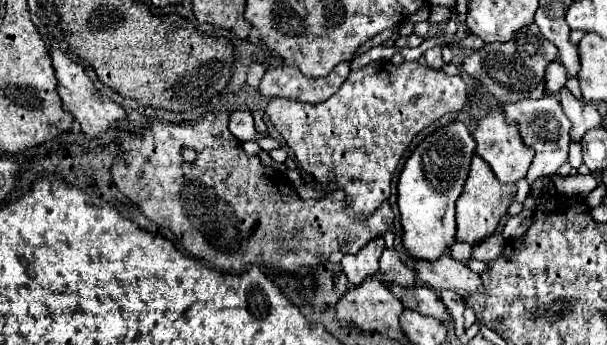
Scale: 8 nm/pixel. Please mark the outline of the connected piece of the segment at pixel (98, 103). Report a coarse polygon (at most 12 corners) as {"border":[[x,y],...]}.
{"border":[[52,39],[50,55],[64,109],[88,137],[126,119],[100,95],[80,63]]}

